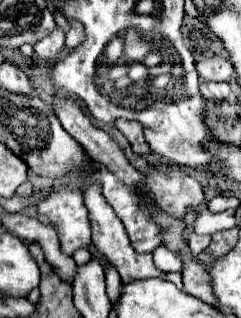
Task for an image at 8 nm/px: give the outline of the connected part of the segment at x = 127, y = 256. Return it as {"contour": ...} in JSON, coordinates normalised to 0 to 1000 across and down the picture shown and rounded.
{"contour":[[[369,588],[369,601],[353,601],[353,645],[369,657],[369,695],[378,695],[378,720],[386,720],[386,770],[485,846],[510,890],[544,890],[544,884],[568,884],[568,877],[660,871],[705,884],[739,909],[759,909],[759,884],[755,874],[743,874],[743,858],[676,858],[676,852],[660,852],[643,840],[643,827],[635,827],[631,796],[560,796],[506,698],[485,689],[469,657],[436,638],[411,588]]]}

